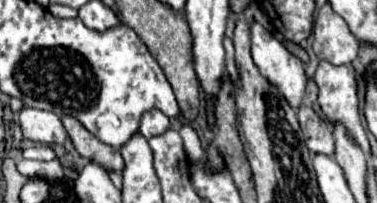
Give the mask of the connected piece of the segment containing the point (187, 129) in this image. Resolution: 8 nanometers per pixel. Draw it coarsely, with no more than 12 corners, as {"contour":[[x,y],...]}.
{"contour":[[188,123],[180,129],[192,163],[204,157],[200,139]]}

